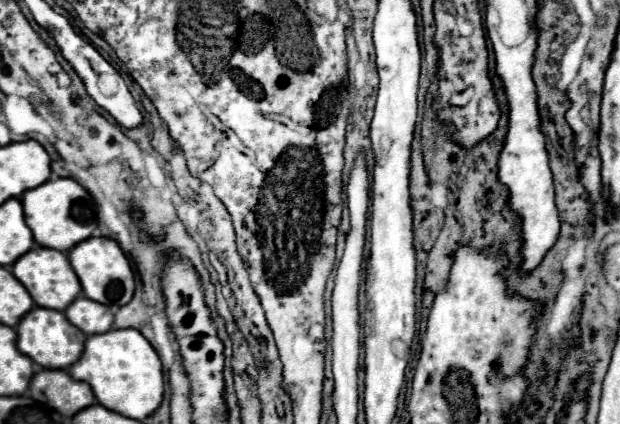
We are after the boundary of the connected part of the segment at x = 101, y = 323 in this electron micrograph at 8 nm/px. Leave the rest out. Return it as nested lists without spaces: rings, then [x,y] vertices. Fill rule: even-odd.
[[[78,297],[76,301],[72,301],[72,305],[68,305],[64,315],[68,317],[68,321],[72,321],[72,325],[76,325],[86,335],[106,333],[110,331],[114,321],[110,307],[96,303],[88,297]]]

